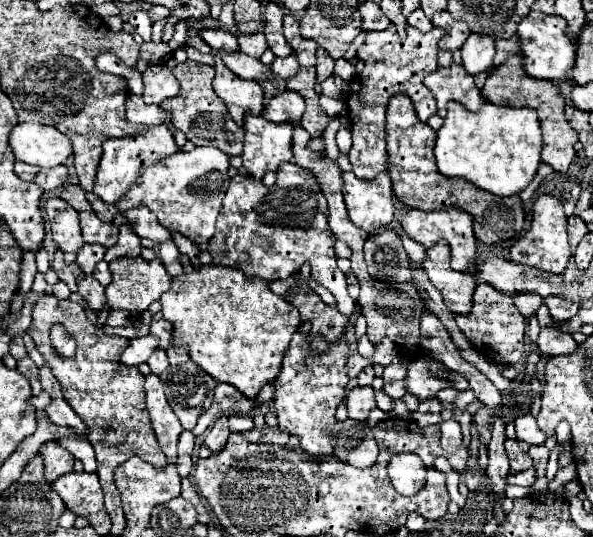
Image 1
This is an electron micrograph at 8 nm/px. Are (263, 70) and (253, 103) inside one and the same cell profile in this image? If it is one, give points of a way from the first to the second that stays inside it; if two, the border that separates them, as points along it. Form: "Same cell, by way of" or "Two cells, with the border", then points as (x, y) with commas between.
Two cells, with the border (214, 56), (222, 57), (223, 63), (228, 65), (231, 71), (239, 74), (242, 78), (258, 81), (261, 84)

